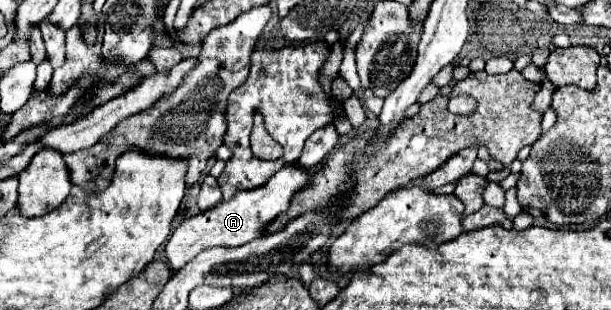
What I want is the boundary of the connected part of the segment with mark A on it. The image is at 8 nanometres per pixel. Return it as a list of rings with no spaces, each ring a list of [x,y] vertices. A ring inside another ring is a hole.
[[[290,164],[278,170],[264,186],[236,192],[236,196],[230,202],[220,202],[216,208],[204,214],[184,218],[166,244],[166,256],[172,266],[172,272],[178,272],[184,264],[194,260],[202,250],[210,250],[216,246],[238,246],[254,240],[254,236],[262,236],[266,224],[270,224],[274,216],[278,216],[290,206],[294,192],[304,188],[308,180],[310,180],[308,170],[300,168],[298,164]]]

